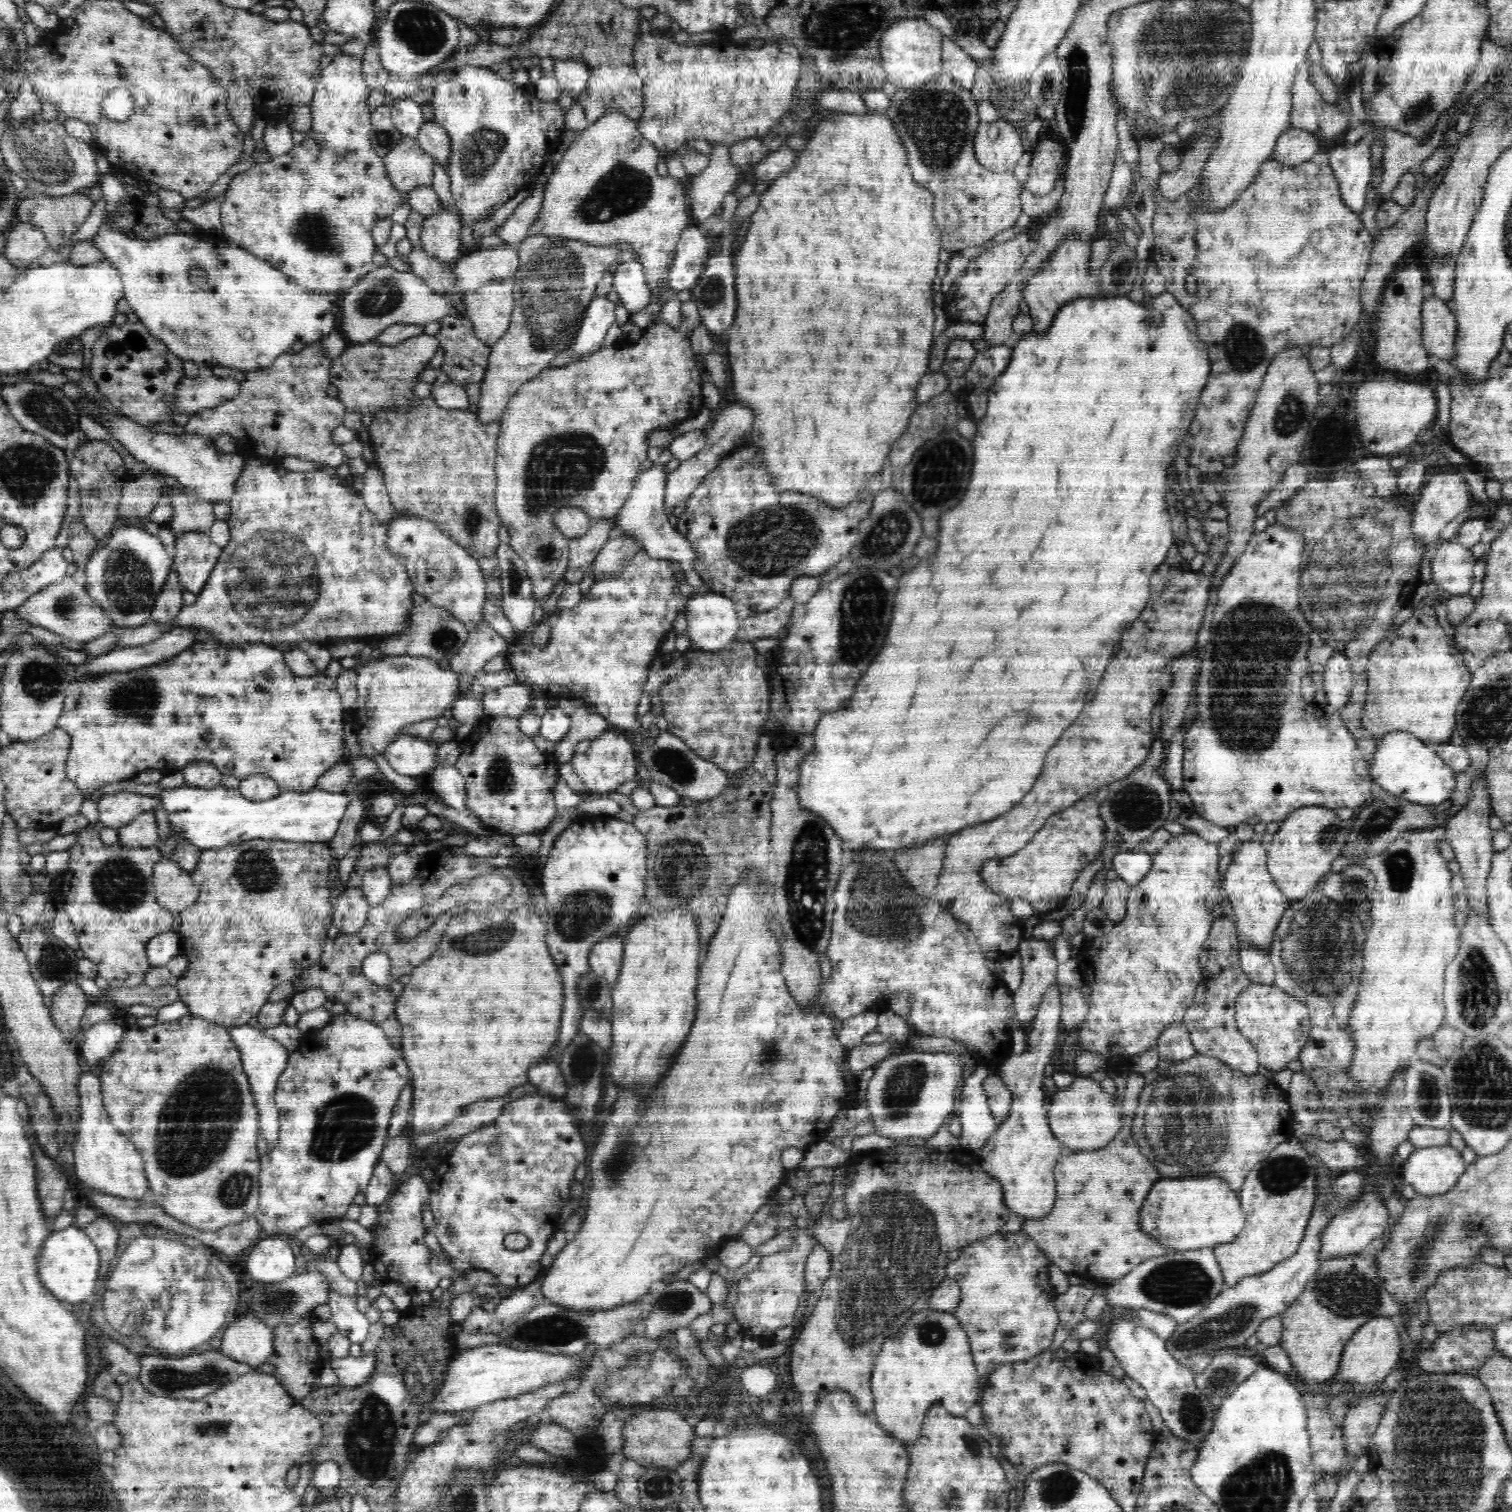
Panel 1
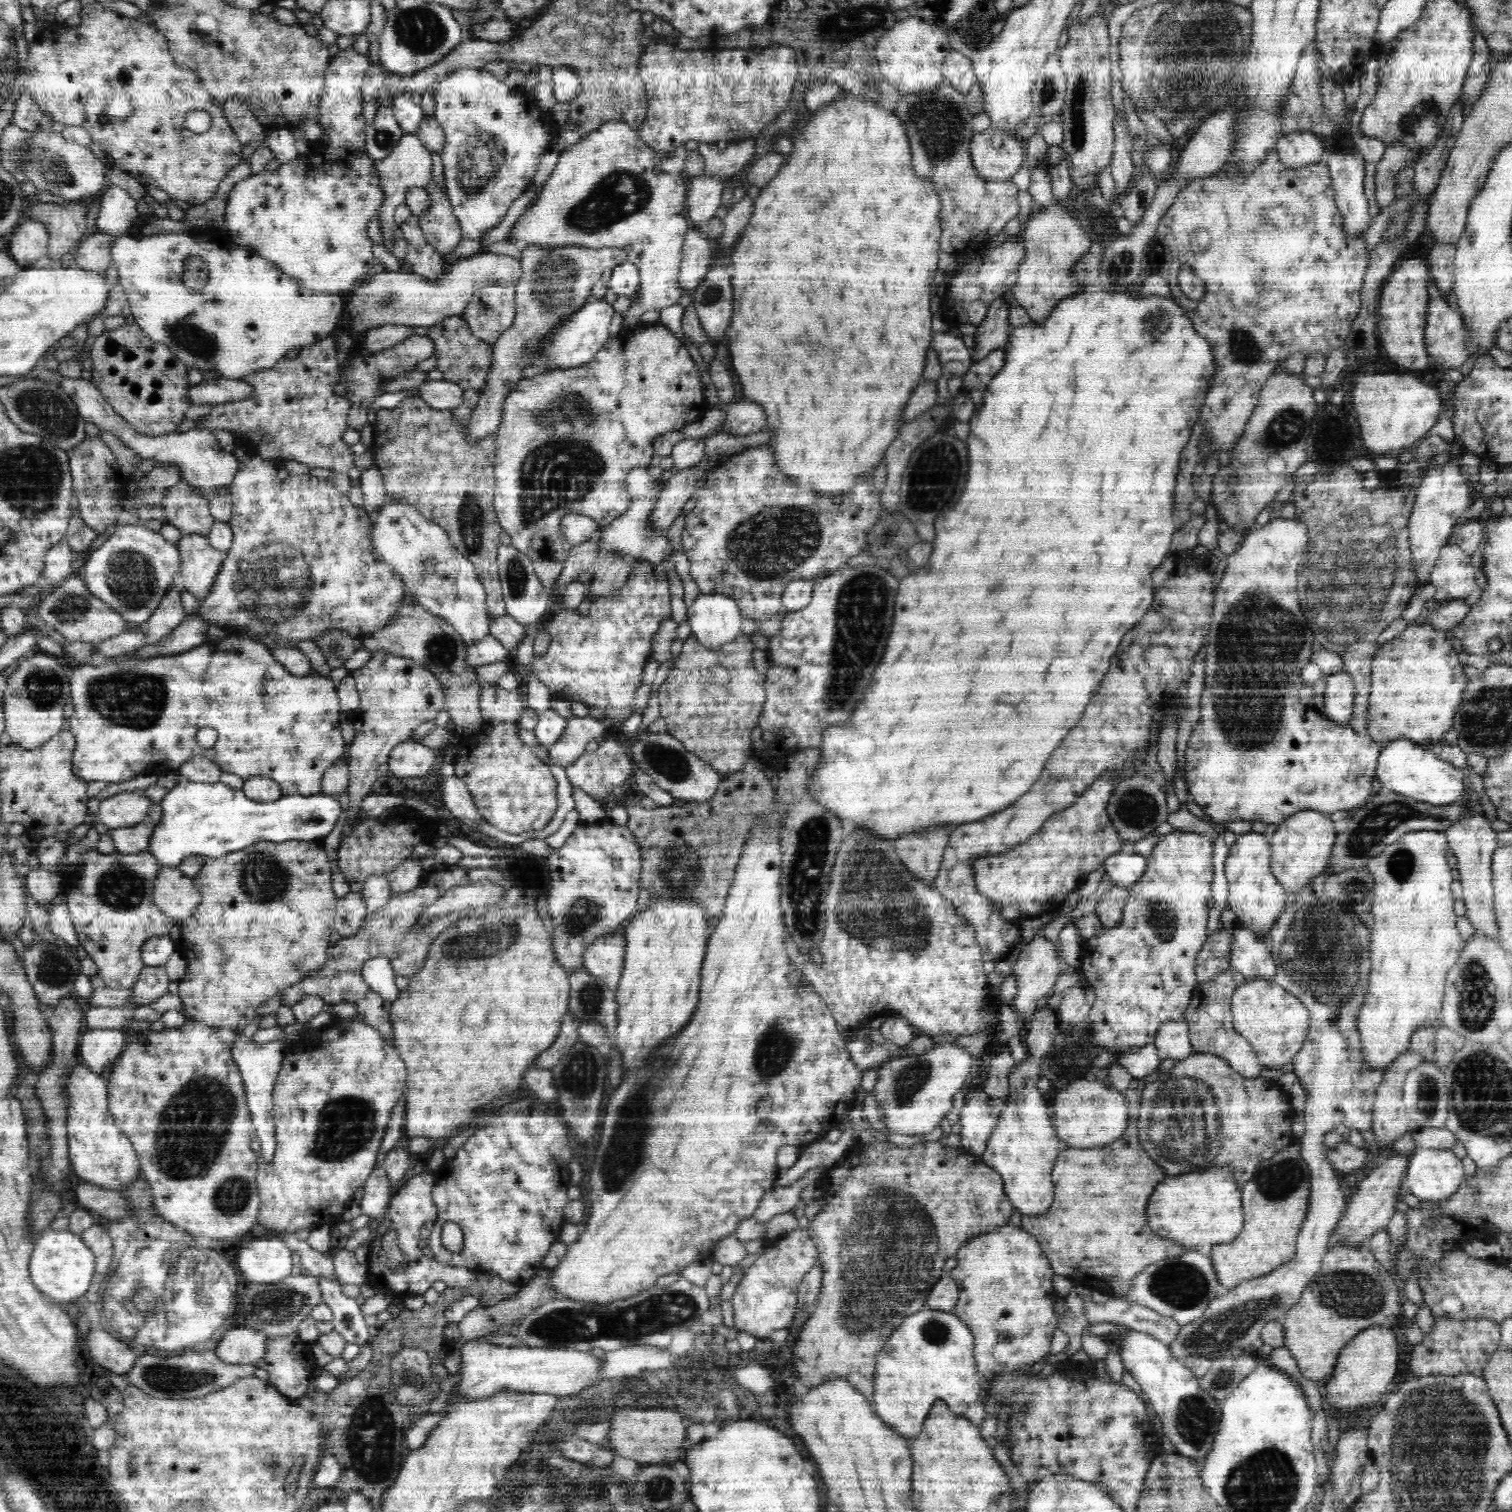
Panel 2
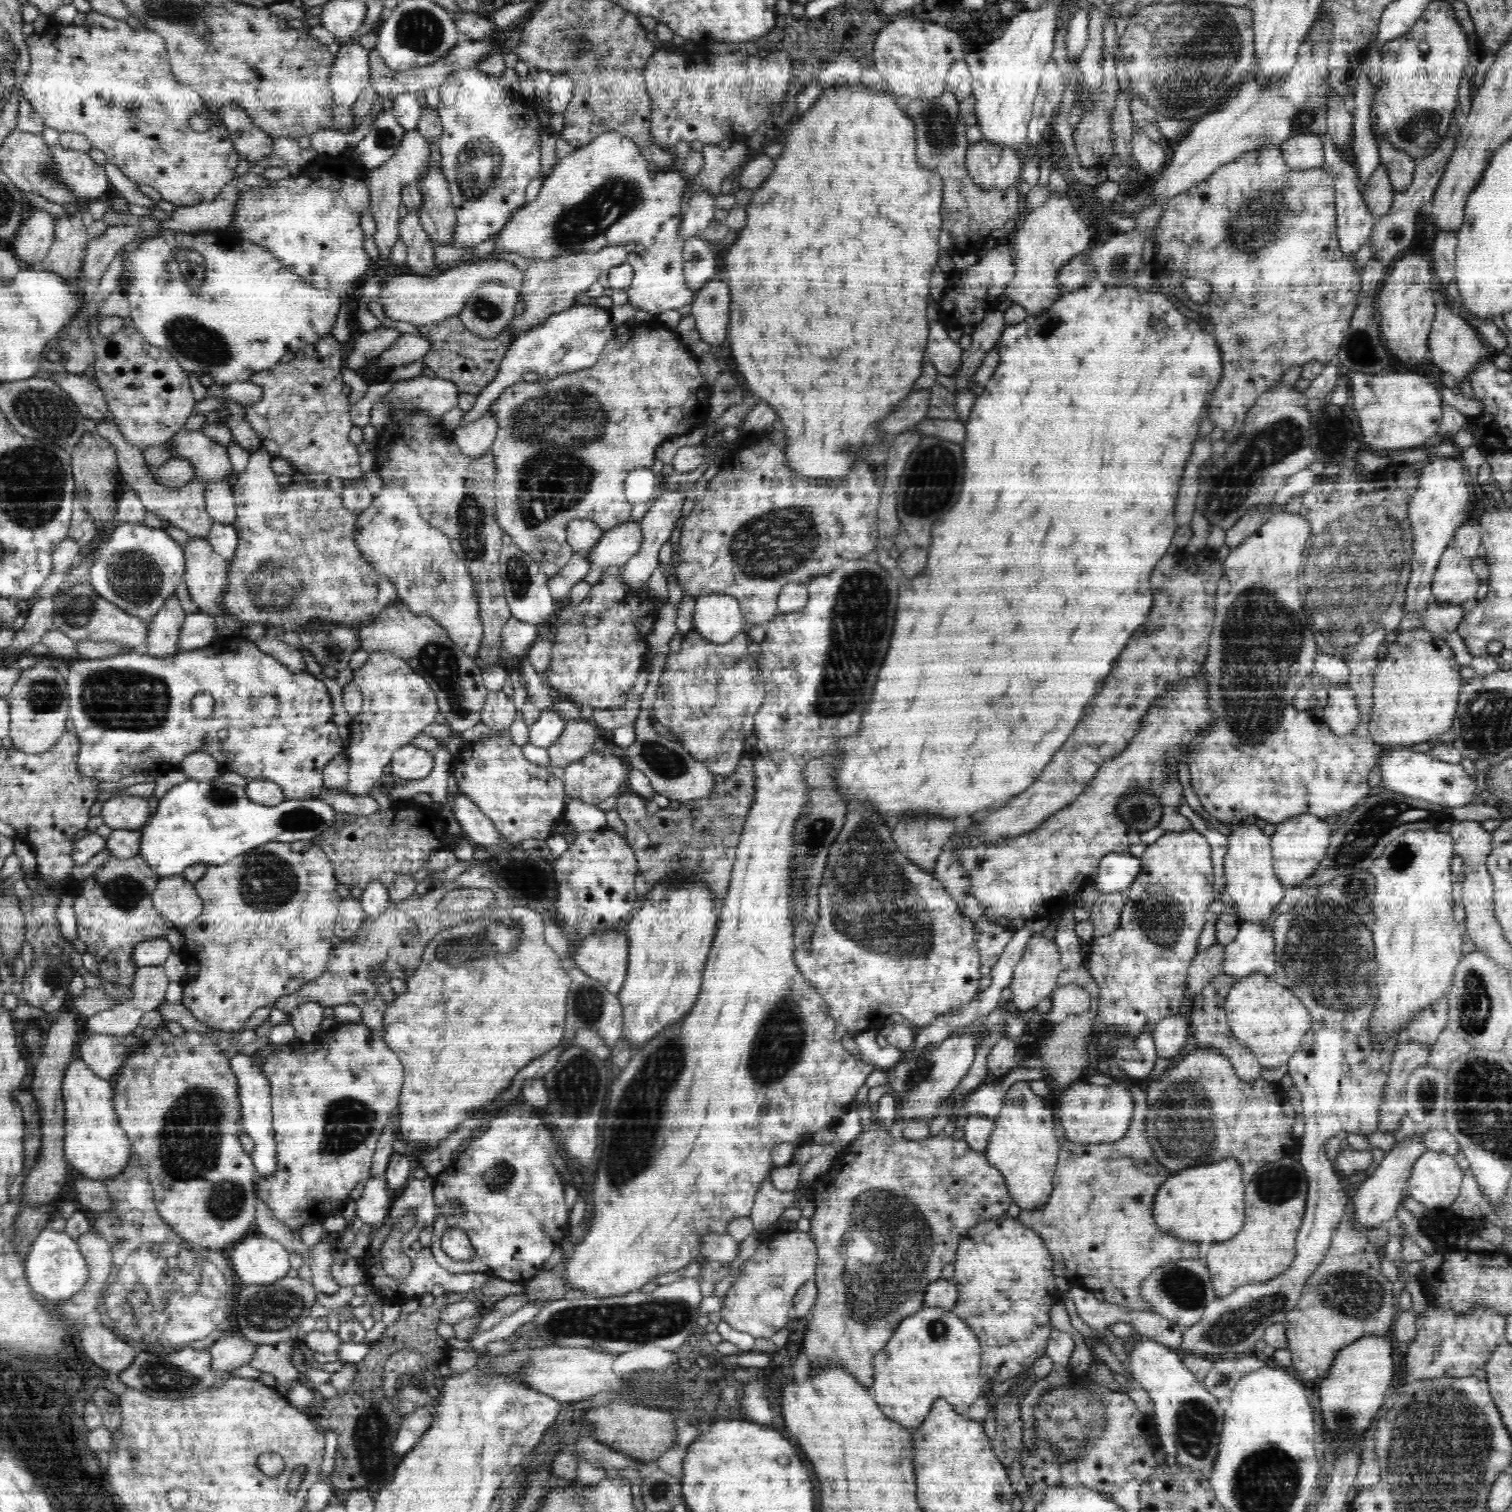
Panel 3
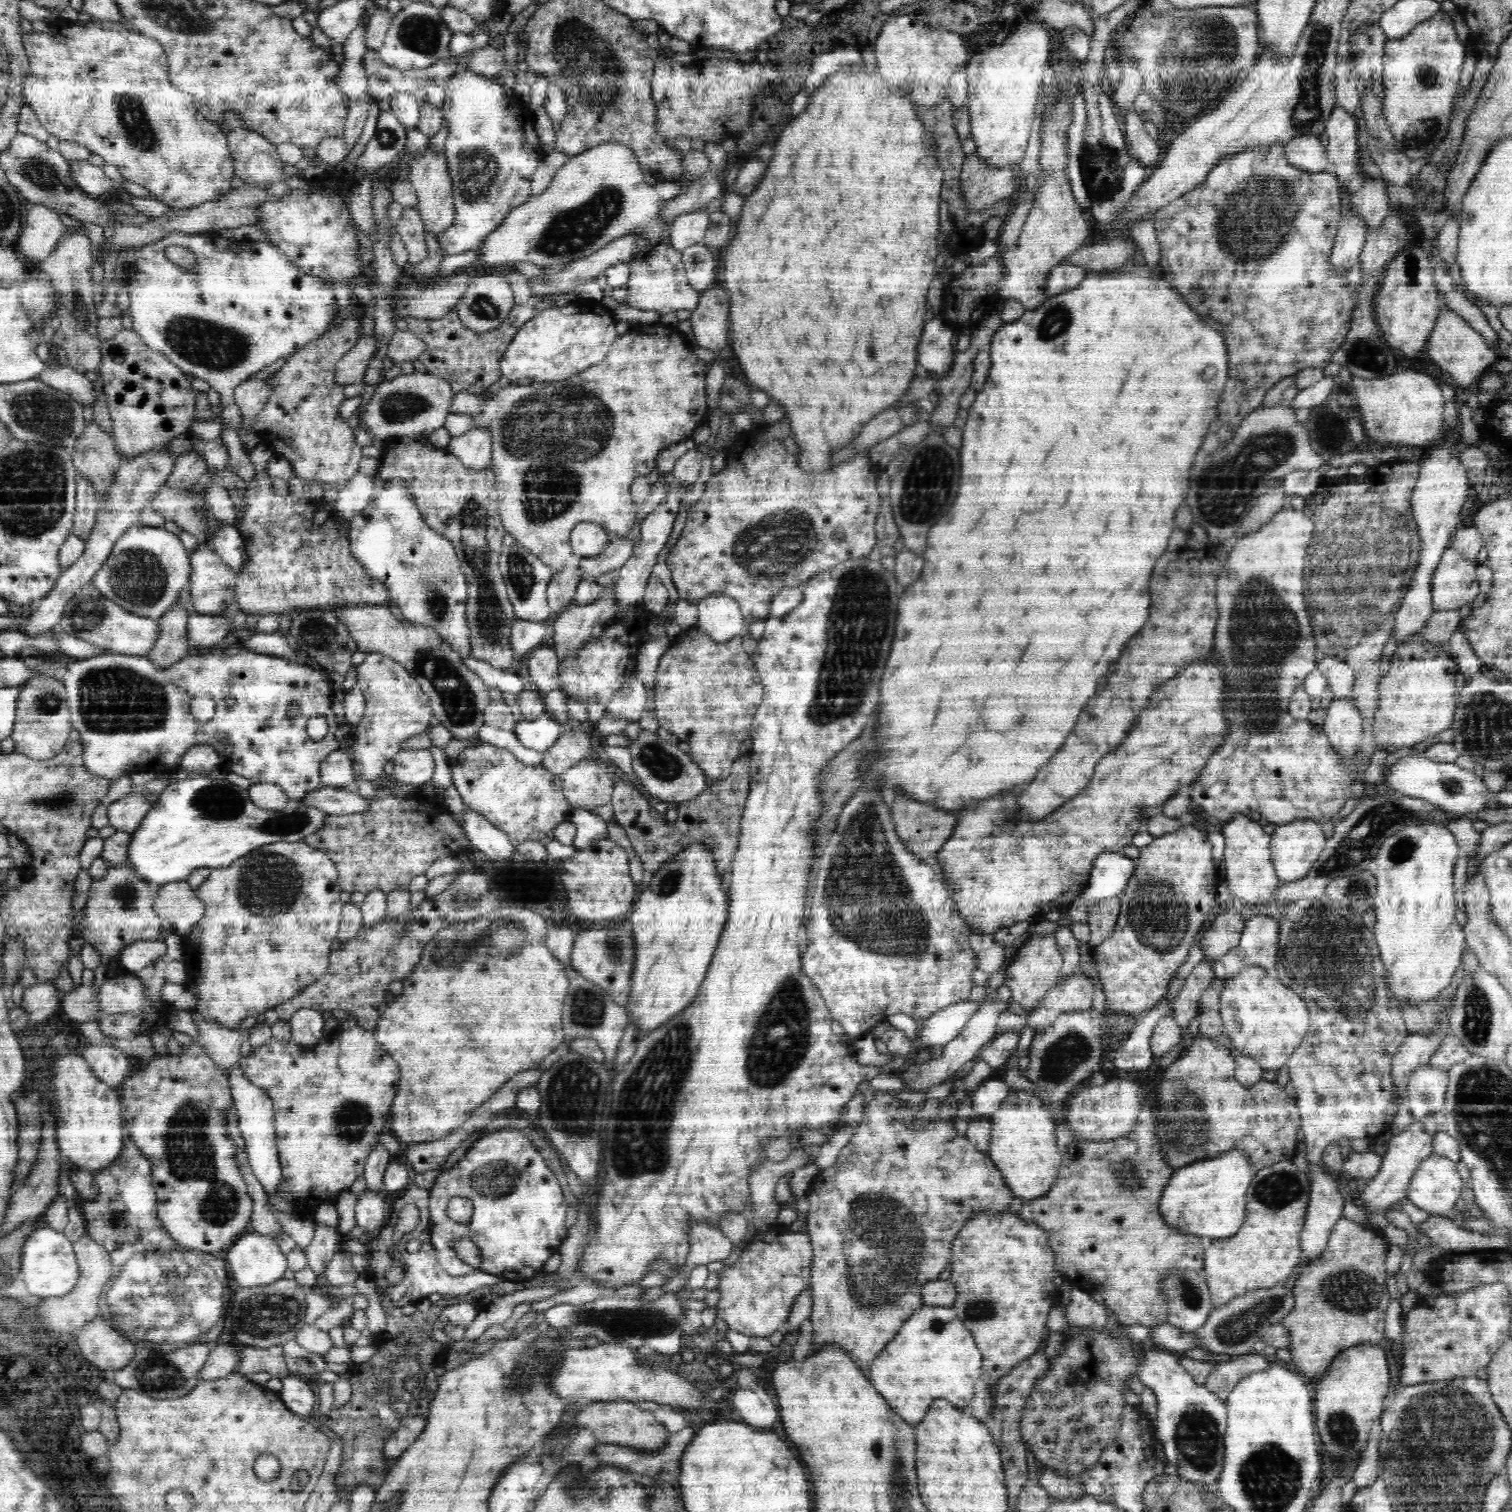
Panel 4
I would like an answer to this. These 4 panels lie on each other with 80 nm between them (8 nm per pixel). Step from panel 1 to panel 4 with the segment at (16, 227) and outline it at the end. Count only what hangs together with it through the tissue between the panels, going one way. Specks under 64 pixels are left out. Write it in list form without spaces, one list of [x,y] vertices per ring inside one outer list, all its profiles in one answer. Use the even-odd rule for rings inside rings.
[[[42,204],[33,205],[27,213],[26,226],[13,247],[24,261],[42,262],[57,250],[64,228],[57,211]]]

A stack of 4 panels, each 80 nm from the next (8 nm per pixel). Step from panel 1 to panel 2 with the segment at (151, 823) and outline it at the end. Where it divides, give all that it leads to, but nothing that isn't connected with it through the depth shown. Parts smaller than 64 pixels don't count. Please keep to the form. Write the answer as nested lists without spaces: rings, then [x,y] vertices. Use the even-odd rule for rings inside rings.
[[[147,819],[140,824],[111,829],[115,850],[124,854],[138,853],[149,845],[154,825]]]

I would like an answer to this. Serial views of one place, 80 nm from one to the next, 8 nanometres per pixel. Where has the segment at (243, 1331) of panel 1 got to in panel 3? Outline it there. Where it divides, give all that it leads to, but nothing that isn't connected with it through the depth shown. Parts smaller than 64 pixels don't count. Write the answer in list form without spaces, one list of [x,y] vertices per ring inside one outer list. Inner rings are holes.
[[[236,1333],[236,1336],[232,1336],[232,1334],[224,1336],[208,1348],[211,1354],[212,1370],[230,1372],[238,1366],[248,1364],[251,1356],[254,1356],[256,1348],[258,1345],[254,1345],[239,1333]]]

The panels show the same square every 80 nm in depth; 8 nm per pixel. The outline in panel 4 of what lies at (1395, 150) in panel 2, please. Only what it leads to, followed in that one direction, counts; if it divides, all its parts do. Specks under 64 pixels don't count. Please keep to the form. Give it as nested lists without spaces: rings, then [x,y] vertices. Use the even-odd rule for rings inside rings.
[[[1374,173],[1372,180],[1364,182],[1362,188],[1351,196],[1351,208],[1363,217],[1369,232],[1376,230],[1393,208],[1388,202],[1387,186],[1386,180]]]

